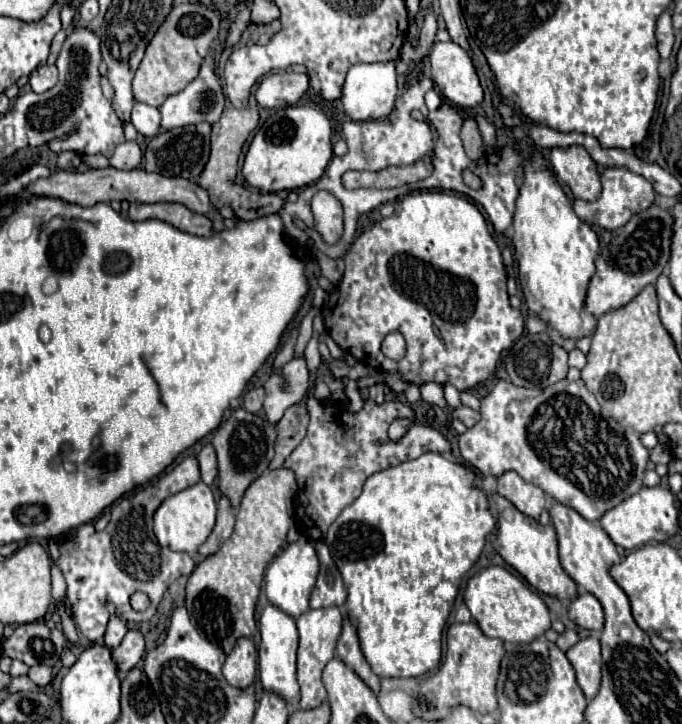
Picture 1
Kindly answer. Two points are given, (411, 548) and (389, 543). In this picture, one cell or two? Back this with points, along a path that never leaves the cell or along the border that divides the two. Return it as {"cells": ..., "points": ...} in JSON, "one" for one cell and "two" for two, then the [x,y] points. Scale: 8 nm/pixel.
{"cells":"one","points":[[399,552],[389,544]]}

